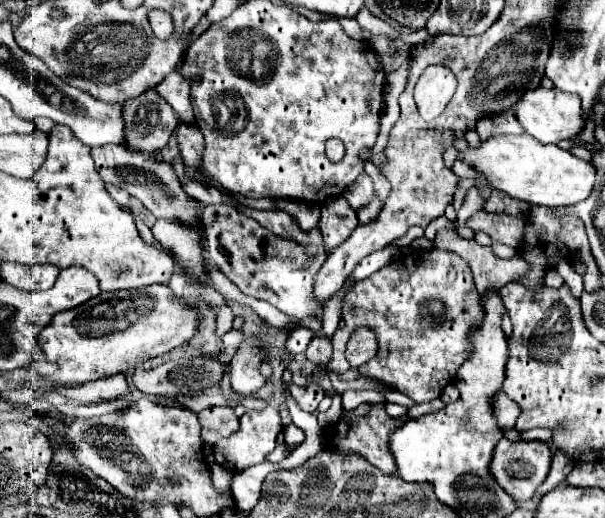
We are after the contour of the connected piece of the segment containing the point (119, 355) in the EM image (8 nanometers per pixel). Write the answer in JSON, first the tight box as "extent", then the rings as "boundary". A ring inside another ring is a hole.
{"extent":[39,285,199,385],"boundary":[[[153,285],[153,287],[133,289],[133,291],[99,293],[97,297],[89,299],[89,303],[83,303],[81,307],[53,315],[51,323],[39,335],[39,345],[47,361],[59,365],[59,369],[49,377],[49,381],[61,383],[61,385],[87,383],[87,381],[97,381],[107,375],[141,367],[145,361],[155,359],[183,345],[187,339],[193,337],[197,327],[199,327],[199,321],[197,321],[195,309],[187,309],[183,301],[177,299],[167,285]]]}

